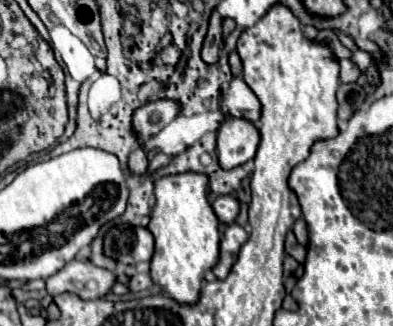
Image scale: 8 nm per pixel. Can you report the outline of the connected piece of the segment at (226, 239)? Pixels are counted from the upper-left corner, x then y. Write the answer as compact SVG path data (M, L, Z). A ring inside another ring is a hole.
M230 224L226 228L226 232L222 236L222 242L220 242L220 260L214 266L214 270L212 270L216 274L216 278L224 280L228 276L232 264L238 258L238 252L242 248L242 242L246 242L246 240L248 240L248 234L246 234L246 230L242 226Z

